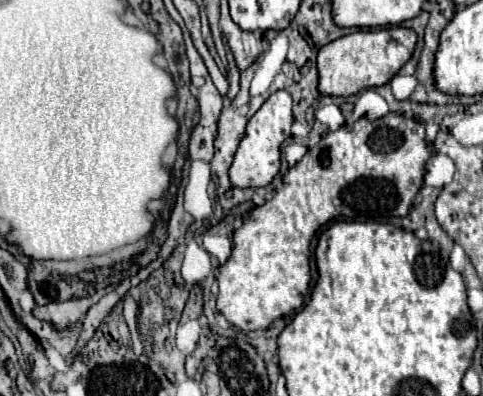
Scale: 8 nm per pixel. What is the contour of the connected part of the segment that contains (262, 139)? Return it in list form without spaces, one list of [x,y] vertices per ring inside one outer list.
[[[287,90],[273,92],[259,112],[249,120],[245,138],[241,140],[233,164],[229,168],[231,184],[237,188],[259,188],[271,184],[271,180],[279,174],[281,168],[281,146],[287,138],[291,138],[293,110],[291,110],[291,94]]]

